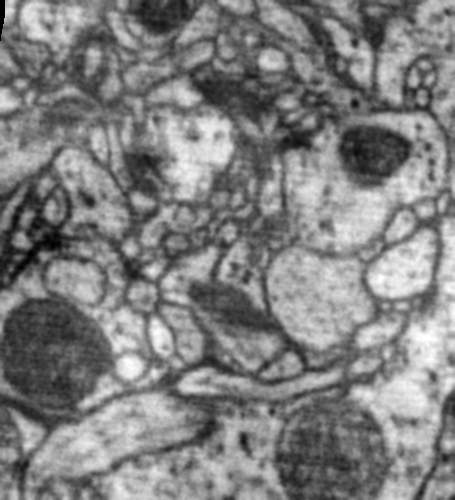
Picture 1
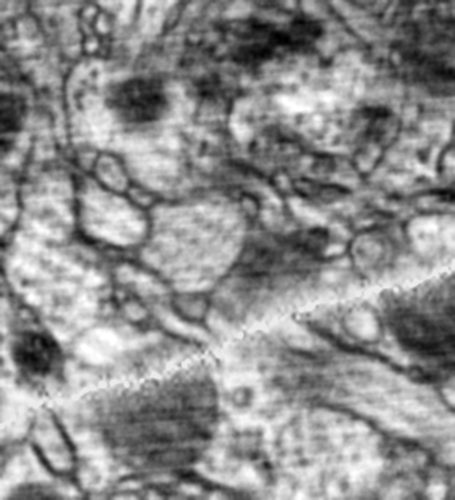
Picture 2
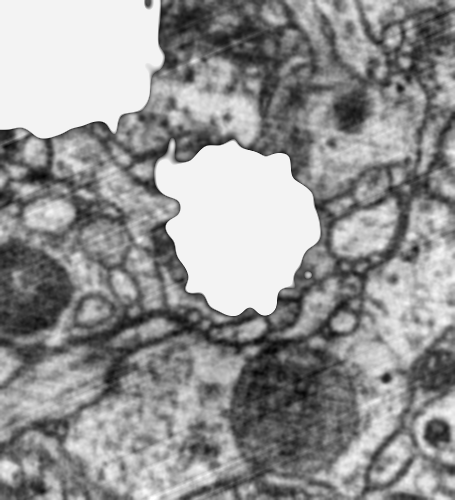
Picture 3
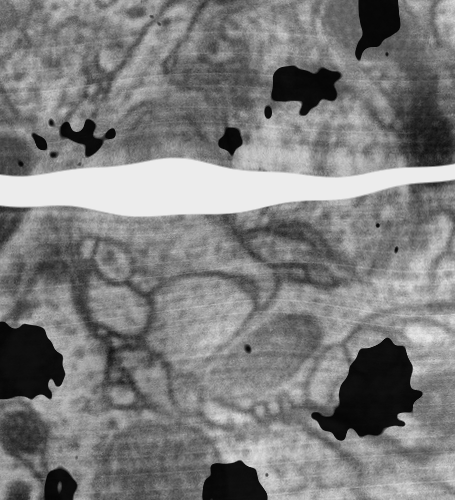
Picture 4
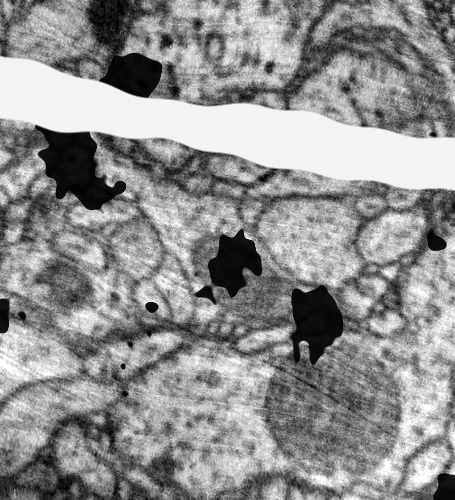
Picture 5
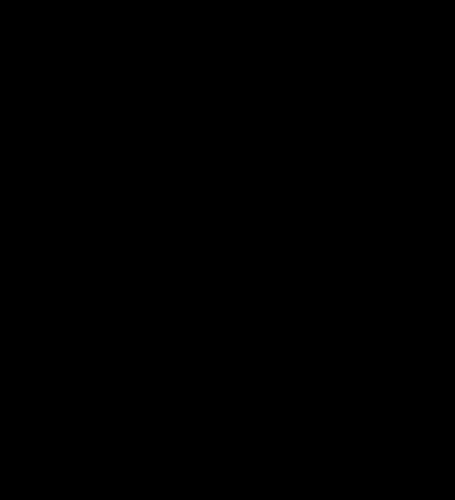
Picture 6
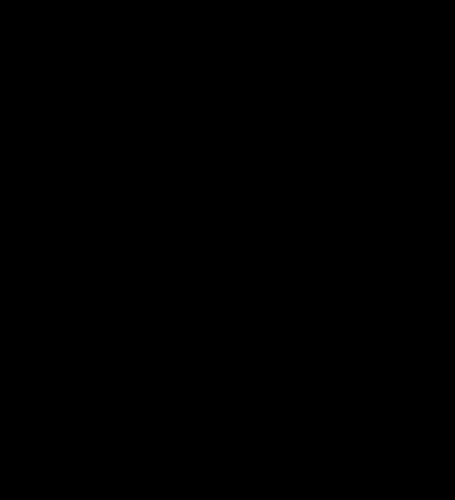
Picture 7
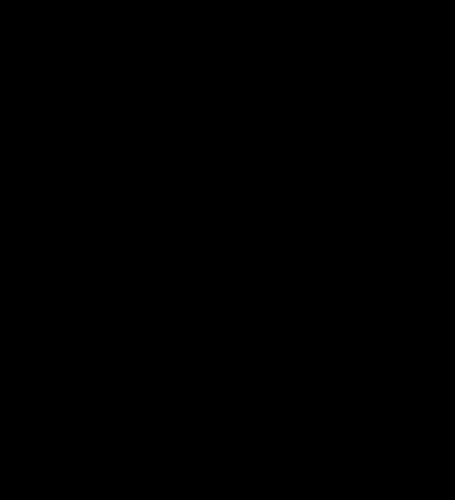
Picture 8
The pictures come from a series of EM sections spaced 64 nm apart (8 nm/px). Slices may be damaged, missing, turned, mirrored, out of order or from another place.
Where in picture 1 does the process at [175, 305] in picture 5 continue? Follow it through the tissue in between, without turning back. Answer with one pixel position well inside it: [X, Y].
[191, 340]

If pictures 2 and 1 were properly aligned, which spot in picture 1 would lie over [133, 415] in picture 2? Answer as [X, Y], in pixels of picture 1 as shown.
[356, 464]

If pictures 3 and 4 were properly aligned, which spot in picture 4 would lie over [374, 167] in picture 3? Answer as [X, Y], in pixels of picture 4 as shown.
[111, 243]

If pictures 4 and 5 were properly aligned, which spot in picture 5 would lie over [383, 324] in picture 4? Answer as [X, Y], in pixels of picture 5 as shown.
[130, 215]

